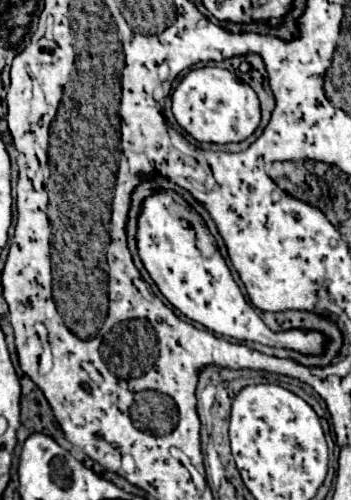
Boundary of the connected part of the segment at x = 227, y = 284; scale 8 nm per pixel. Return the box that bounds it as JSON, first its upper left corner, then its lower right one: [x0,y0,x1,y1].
[138,192,326,354]

